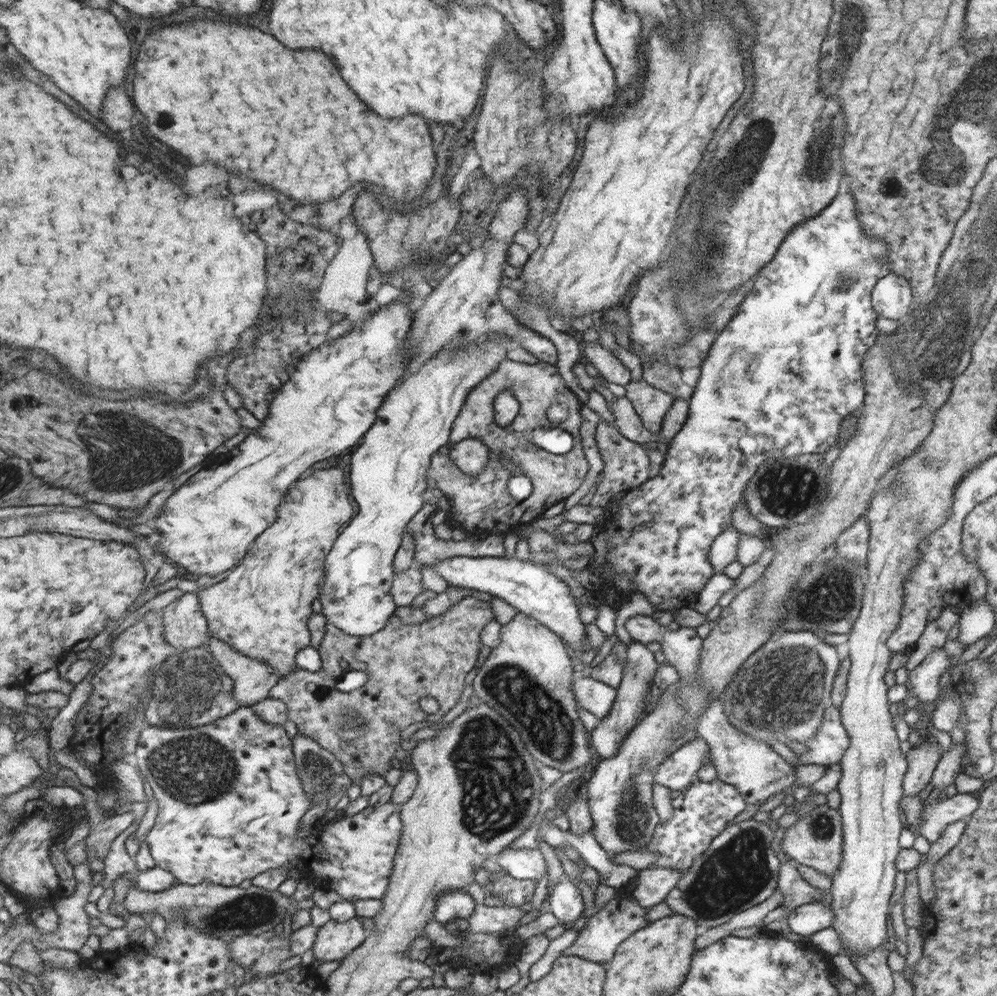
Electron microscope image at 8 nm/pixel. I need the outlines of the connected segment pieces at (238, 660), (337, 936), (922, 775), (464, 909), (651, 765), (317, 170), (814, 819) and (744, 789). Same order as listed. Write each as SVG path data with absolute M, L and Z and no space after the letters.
M213 638L210 647L228 676L234 680L236 699L244 707L255 706L268 698L273 688L283 679L272 663L238 652L232 643Z
M355 916L346 922L332 920L320 927L313 949L317 960L315 965L331 960L345 960L365 941L367 933L360 917Z
M927 736L915 747L908 747L908 772L903 777L902 787L906 795L918 795L931 782L940 757L942 746L932 737Z
M446 889L438 895L437 908L434 909L434 920L446 924L456 918L468 920L473 916L475 902L468 890Z
M670 686L660 694L656 708L652 712L646 712L643 718L633 726L633 730L621 740L615 756L600 759L599 764L595 766L594 776L581 790L589 804L593 820L593 835L609 857L625 851L645 851L645 847L649 845L656 832L657 825L660 824L660 815L658 815L653 803L655 771L664 762L664 758L668 756L668 750L676 738L674 736L674 730L678 728L676 724L682 720L684 714L687 714L683 704L679 704L683 702L682 699L676 699L676 694L678 691L676 691L675 686Z
M198 18L198 20L192 20L192 22L174 24L174 26L170 24L168 30L162 30L162 28L154 30L148 36L148 42L146 44L143 43L141 46L140 56L138 61L136 61L136 78L133 84L135 85L136 104L141 112L150 118L150 128L152 128L154 136L158 136L166 144L174 146L176 150L184 152L190 160L196 160L198 164L204 164L206 160L210 160L210 154L212 154L212 160L214 162L218 162L218 158L220 158L220 162L226 168L230 168L232 172L236 172L240 176L246 176L246 178L248 176L266 176L266 178L254 178L254 180L264 182L264 184L272 184L278 190L282 190L288 196L294 196L296 200L302 200L302 202L316 203L332 201L332 198L336 198L336 196L342 197L342 194L350 186L354 186L356 182L362 182L364 180L368 184L382 186L386 190L384 194L390 197L388 200L390 200L391 205L402 205L406 204L406 202L412 203L416 196L424 192L426 182L432 178L432 172L434 172L434 166L436 166L436 160L434 160L434 144L432 144L432 138L430 138L430 132L428 132L428 124L424 122L422 116L418 116L418 114L406 114L406 118L394 118L394 120L380 118L376 112L372 112L370 108L366 108L366 104L350 90L350 84L342 78L340 68L334 64L334 60L326 52L322 52L322 50L292 50L284 42L280 42L276 36L272 36L272 34L260 30L260 28L248 26L248 24Z
M828 803L812 807L808 813L794 822L785 830L784 839L780 844L782 853L797 863L809 866L828 877L834 877L842 863L843 824L839 809L831 808Z
M720 697L707 702L703 714L696 720L695 730L698 737L709 745L709 754L718 771L718 779L736 787L746 804L762 804L774 794L794 785L796 768L774 752L768 743L737 730L729 722L725 702Z

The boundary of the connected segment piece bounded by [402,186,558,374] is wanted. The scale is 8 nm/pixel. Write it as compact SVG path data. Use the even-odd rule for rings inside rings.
M516 186L512 189L500 203L498 209L494 213L494 219L488 230L488 239L480 246L480 248L471 248L468 254L464 254L462 260L454 267L442 272L443 278L440 284L433 288L430 295L424 298L424 305L420 310L416 311L414 318L414 326L410 326L410 334L408 334L408 342L406 348L402 350L402 355L409 360L410 374L416 373L420 366L424 365L426 360L430 361L436 353L442 352L442 349L454 349L460 347L468 341L476 341L490 333L502 333L511 336L517 340L521 347L528 350L530 354L536 357L539 361L555 365L557 363L557 348L555 344L548 338L540 336L532 329L518 323L514 315L500 302L498 292L501 288L500 279L502 278L503 269L507 263L509 246L515 243L515 236L525 228L527 224L526 216L528 216L528 190L524 186Z

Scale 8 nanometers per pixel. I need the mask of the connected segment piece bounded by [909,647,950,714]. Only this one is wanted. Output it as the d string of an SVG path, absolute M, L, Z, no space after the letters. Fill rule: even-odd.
M940 647L926 655L926 658L909 672L911 694L920 700L917 706L920 711L929 714L930 710L934 710L940 697L938 688L940 676L946 672L948 666L950 666L950 656L946 654L944 647Z

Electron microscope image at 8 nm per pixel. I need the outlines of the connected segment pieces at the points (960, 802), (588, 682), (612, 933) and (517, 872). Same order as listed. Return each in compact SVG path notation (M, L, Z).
M956 793L946 798L937 797L936 800L926 800L922 805L920 816L920 831L918 835L928 839L930 843L940 839L946 826L952 822L958 822L964 818L970 818L972 813L978 809L980 798L975 793Z
M591 677L574 679L574 694L578 705L598 719L606 718L617 700L617 688Z
M626 884L620 888L616 888L613 898L588 919L588 923L577 933L576 940L562 951L562 956L576 956L599 963L612 960L616 955L617 949L630 936L633 936L637 930L650 924L650 921L646 918L650 908L638 906L638 902L632 898L632 890L633 884Z
M506 848L494 857L509 875L514 878L538 881L548 873L543 854L534 848Z

